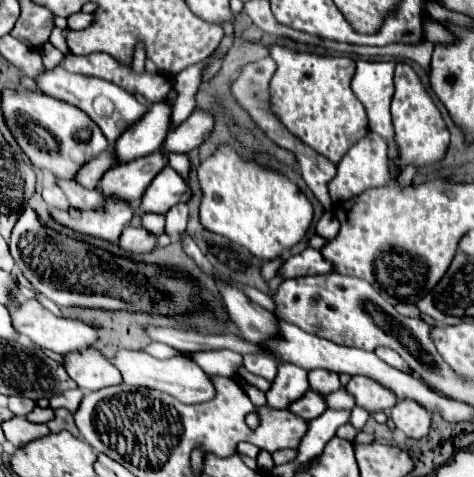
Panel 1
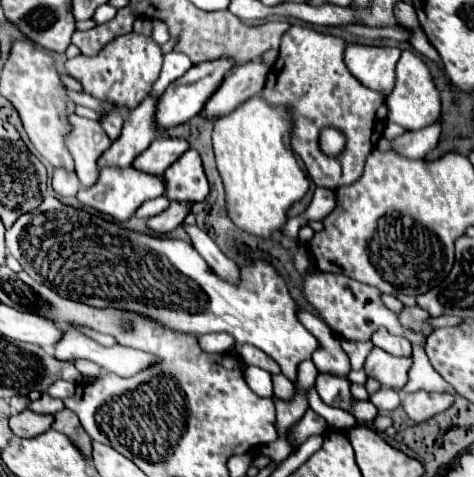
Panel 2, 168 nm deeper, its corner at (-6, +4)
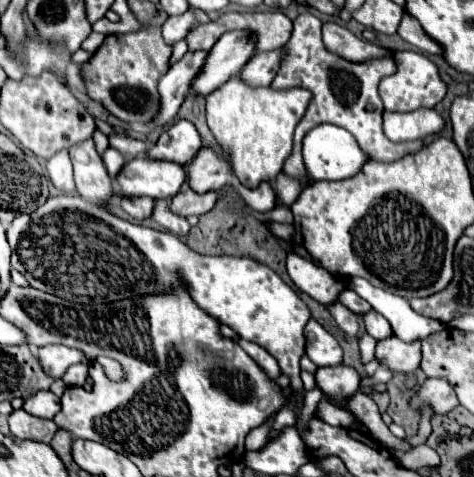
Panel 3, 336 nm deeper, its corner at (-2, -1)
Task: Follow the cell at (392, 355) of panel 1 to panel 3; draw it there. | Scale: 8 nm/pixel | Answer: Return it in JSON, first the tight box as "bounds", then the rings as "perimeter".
{"bounds":[364,312,392,340],"perimeter":[[[368,312],[364,316],[364,326],[366,326],[366,332],[374,338],[374,340],[386,340],[392,336],[392,328],[388,324],[388,320],[378,314],[378,312]]]}

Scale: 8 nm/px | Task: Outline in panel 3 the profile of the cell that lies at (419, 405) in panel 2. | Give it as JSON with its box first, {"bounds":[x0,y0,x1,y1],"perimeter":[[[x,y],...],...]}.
{"bounds":[410,378,458,414],"perimeter":[[[428,378],[410,400],[410,408],[422,412],[428,406],[434,414],[448,414],[458,406],[452,386],[442,378]]]}

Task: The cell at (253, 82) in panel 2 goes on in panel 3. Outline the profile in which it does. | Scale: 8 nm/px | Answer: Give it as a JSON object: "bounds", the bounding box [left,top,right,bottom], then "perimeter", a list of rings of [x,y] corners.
{"bounds":[240,48,280,88],"perimeter":[[[280,48],[274,52],[262,52],[262,54],[254,54],[242,68],[240,72],[240,80],[244,84],[248,84],[250,88],[266,88],[270,86],[270,82],[274,80],[276,72],[278,72],[278,56],[280,56]]]}

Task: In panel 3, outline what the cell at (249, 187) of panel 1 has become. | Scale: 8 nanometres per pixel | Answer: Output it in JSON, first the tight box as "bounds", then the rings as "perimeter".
{"bounds":[206,78,310,188],"perimeter":[[[234,78],[222,84],[206,98],[208,128],[218,146],[230,156],[234,176],[246,188],[258,188],[262,182],[274,184],[292,152],[294,128],[306,112],[310,92],[296,88],[290,92],[274,92],[272,88],[246,88],[242,80]]]}

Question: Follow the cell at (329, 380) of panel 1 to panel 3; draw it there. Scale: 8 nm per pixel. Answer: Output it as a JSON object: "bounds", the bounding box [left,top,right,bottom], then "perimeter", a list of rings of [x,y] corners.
{"bounds":[304,320,342,366],"perimeter":[[[308,320],[304,328],[306,354],[316,366],[338,366],[342,364],[342,348],[336,338],[326,332],[316,320]]]}

